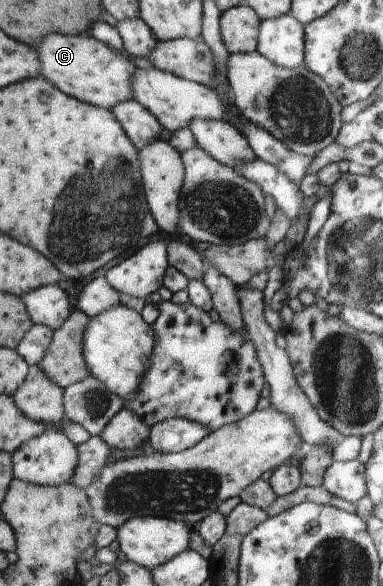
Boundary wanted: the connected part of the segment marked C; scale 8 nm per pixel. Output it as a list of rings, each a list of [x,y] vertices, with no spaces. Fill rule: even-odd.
[[[49,34],[34,48],[42,61],[41,77],[57,86],[62,93],[107,110],[133,99],[131,78],[138,68],[128,58],[108,48],[92,35]]]

